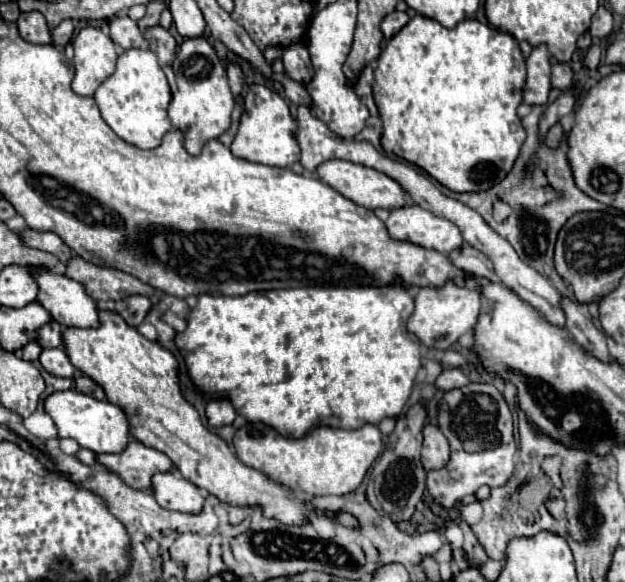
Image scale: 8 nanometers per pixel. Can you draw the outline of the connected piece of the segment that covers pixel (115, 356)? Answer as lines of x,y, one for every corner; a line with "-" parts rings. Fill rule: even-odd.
101,308
97,328
65,328
63,332
63,346
71,364
95,380
105,390
107,400
127,414
131,436
167,454
187,480
227,504
259,504
267,518
283,524
301,526
309,520
303,498
287,494
283,486
239,462
225,440
203,426
197,410
181,394
177,360
167,348
141,336
137,328
127,326
121,314

